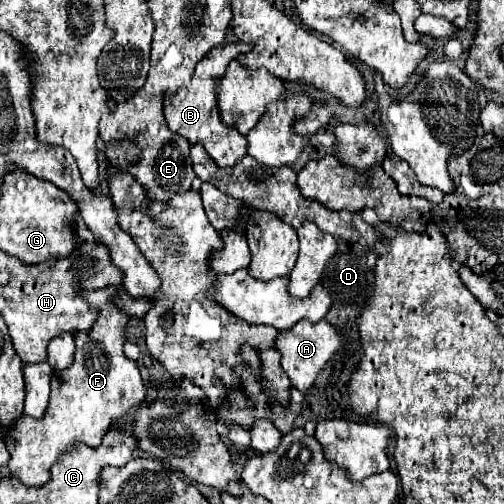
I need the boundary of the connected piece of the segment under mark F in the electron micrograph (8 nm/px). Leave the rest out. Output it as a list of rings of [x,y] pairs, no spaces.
[[[116,287],[82,291],[82,297],[98,311],[98,317],[88,333],[74,331],[74,361],[68,369],[52,375],[52,393],[44,417],[34,419],[20,415],[4,433],[4,443],[10,451],[10,473],[26,487],[42,487],[50,479],[50,469],[56,459],[64,451],[70,451],[76,443],[98,447],[108,429],[126,411],[134,405],[138,407],[146,399],[146,387],[140,377],[138,363],[124,355],[130,315],[122,313],[116,305]]]

